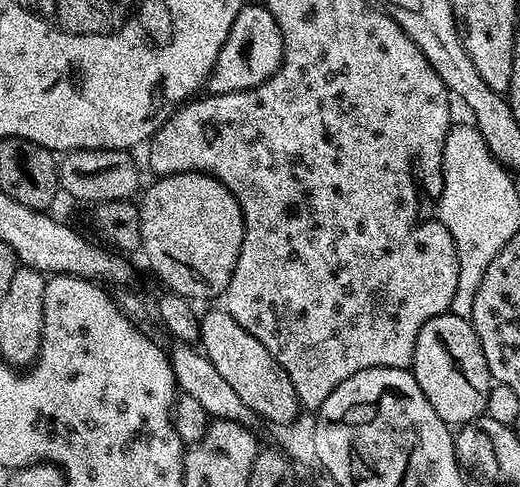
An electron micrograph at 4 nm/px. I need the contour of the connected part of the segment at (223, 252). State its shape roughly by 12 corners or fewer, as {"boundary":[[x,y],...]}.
{"boundary":[[208,173],[152,180],[141,253],[172,293],[222,298],[243,212]]}

